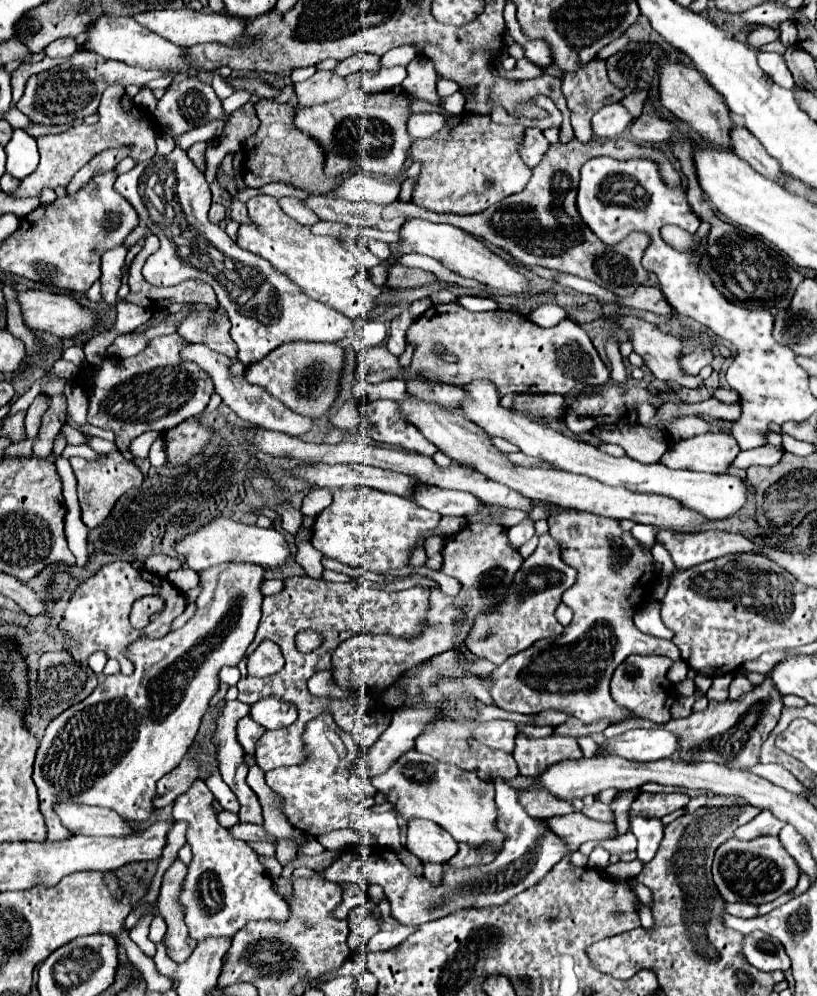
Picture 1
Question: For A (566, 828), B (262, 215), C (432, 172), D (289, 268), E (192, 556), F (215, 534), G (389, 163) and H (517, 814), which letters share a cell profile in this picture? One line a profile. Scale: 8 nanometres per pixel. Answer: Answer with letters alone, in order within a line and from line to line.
A
B D
C
E F
G
H

